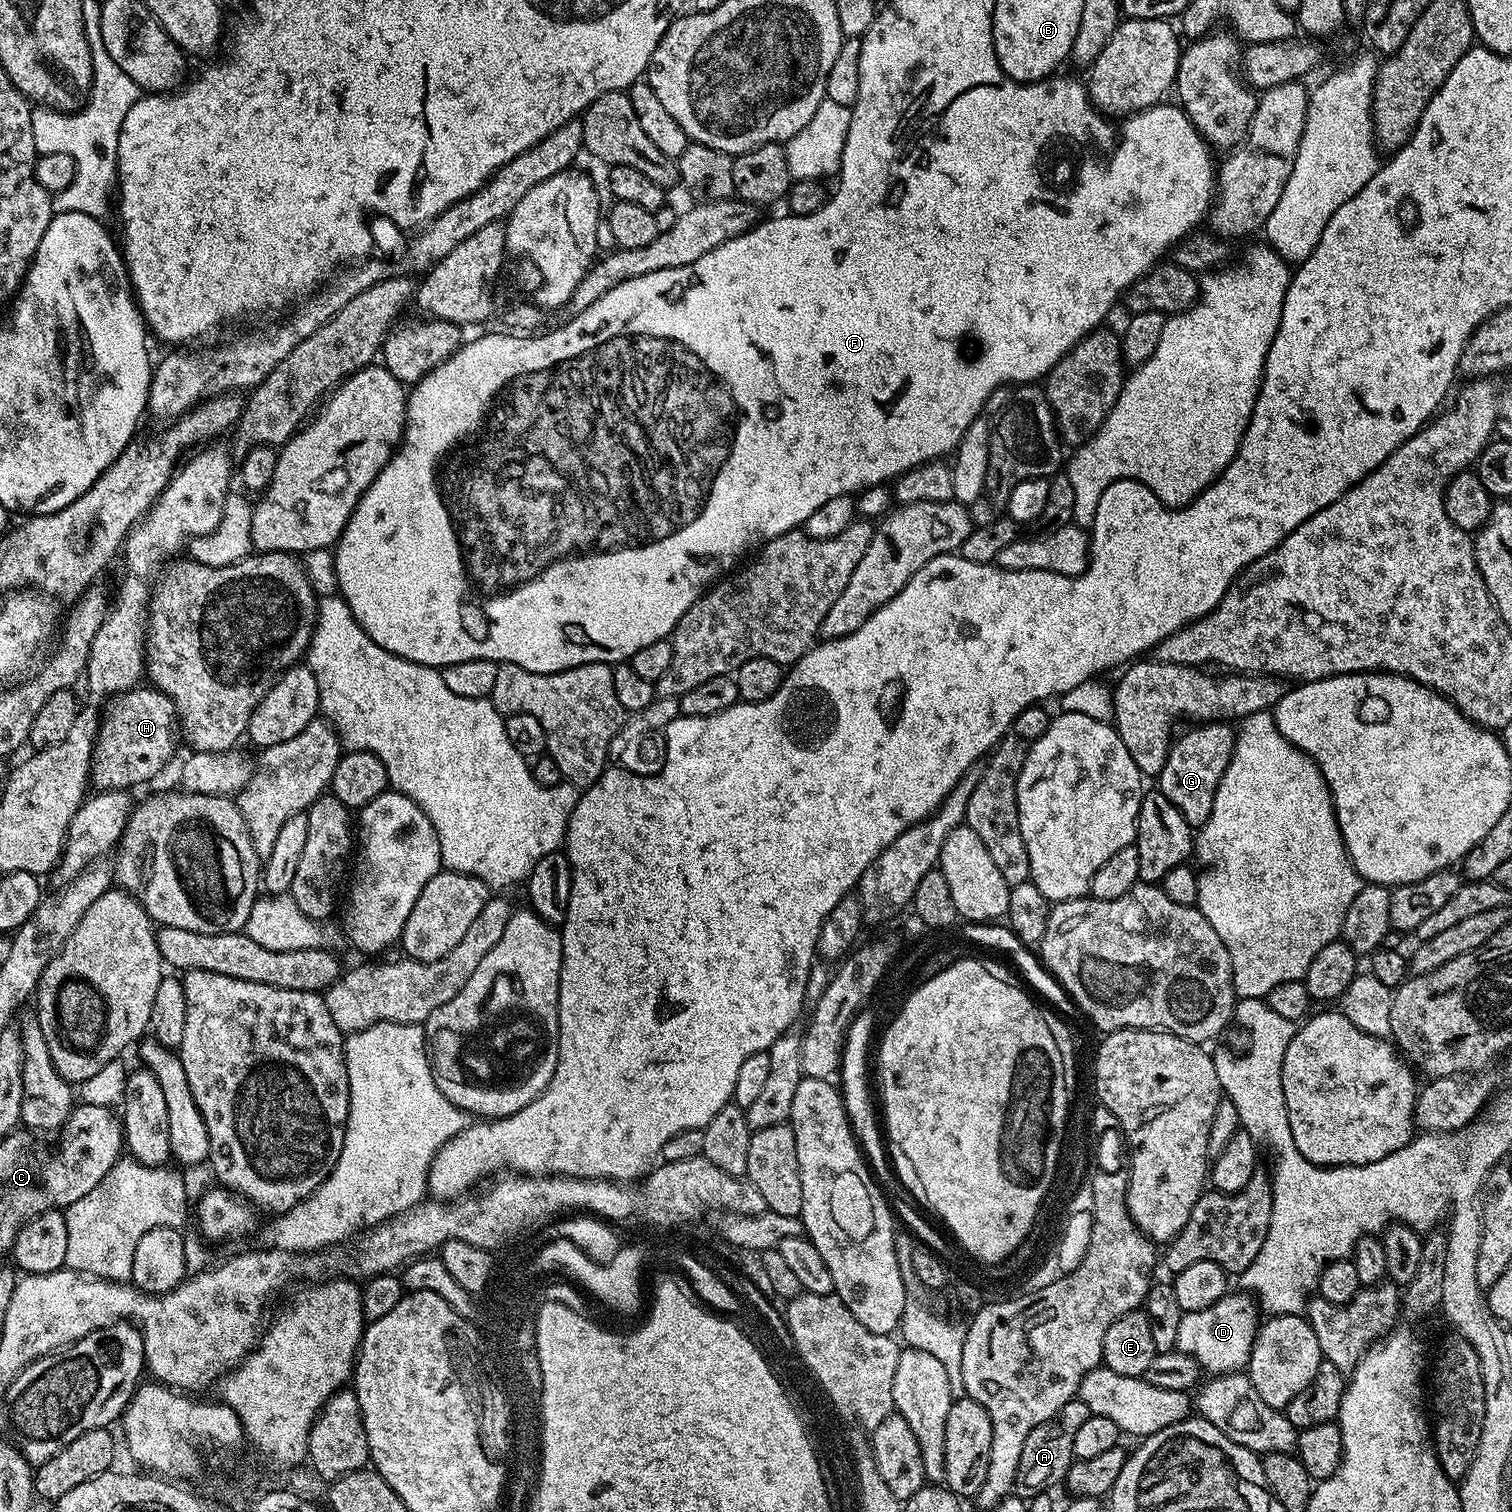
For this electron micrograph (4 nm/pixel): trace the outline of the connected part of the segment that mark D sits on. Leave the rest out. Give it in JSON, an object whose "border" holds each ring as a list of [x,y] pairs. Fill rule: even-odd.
{"border":[[[1236,1290],[1206,1310],[1185,1312],[1178,1322],[1175,1351],[1190,1354],[1208,1374],[1227,1374],[1247,1369],[1258,1331],[1258,1304],[1251,1295]],[[1233,1295],[1233,1296],[1232,1296]]]}

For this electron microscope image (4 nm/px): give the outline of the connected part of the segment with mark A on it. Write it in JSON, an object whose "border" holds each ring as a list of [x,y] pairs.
{"border":[[[1077,1398],[1066,1402],[1066,1406],[1062,1406],[1062,1410],[1054,1414],[1054,1418],[1030,1430],[1030,1435],[1026,1437],[1026,1442],[1022,1445],[1022,1459],[1018,1462],[1018,1474],[1014,1485],[1015,1495],[1027,1502],[1034,1496],[1052,1490],[1048,1488],[1054,1487],[1055,1484],[1063,1485],[1064,1475],[1070,1470],[1072,1461],[1076,1459],[1074,1454],[1076,1431],[1082,1426],[1082,1422],[1086,1422],[1089,1414],[1086,1402]]]}

